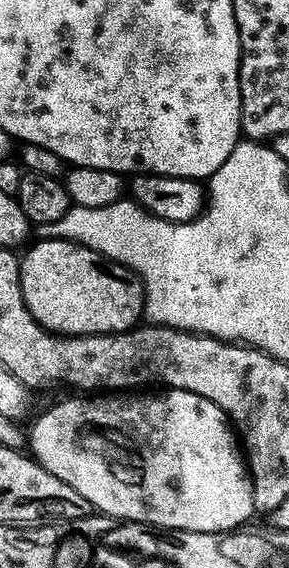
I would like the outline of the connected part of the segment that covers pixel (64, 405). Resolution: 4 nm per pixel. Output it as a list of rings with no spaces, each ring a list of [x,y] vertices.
[[[165,388],[162,394],[141,394],[145,392],[113,392],[108,396],[73,396],[66,402],[57,402],[50,410],[45,410],[33,422],[33,431],[27,434],[27,446],[32,457],[51,476],[59,476],[63,484],[71,484],[79,496],[84,496],[94,511],[100,512],[110,518],[127,522],[146,522],[148,526],[162,526],[163,528],[175,528],[187,532],[211,532],[223,534],[246,525],[249,517],[254,517],[253,509],[253,480],[249,473],[248,465],[243,461],[242,451],[239,449],[238,439],[235,437],[234,427],[231,425],[224,412],[211,400],[199,396],[190,390],[174,390]]]

